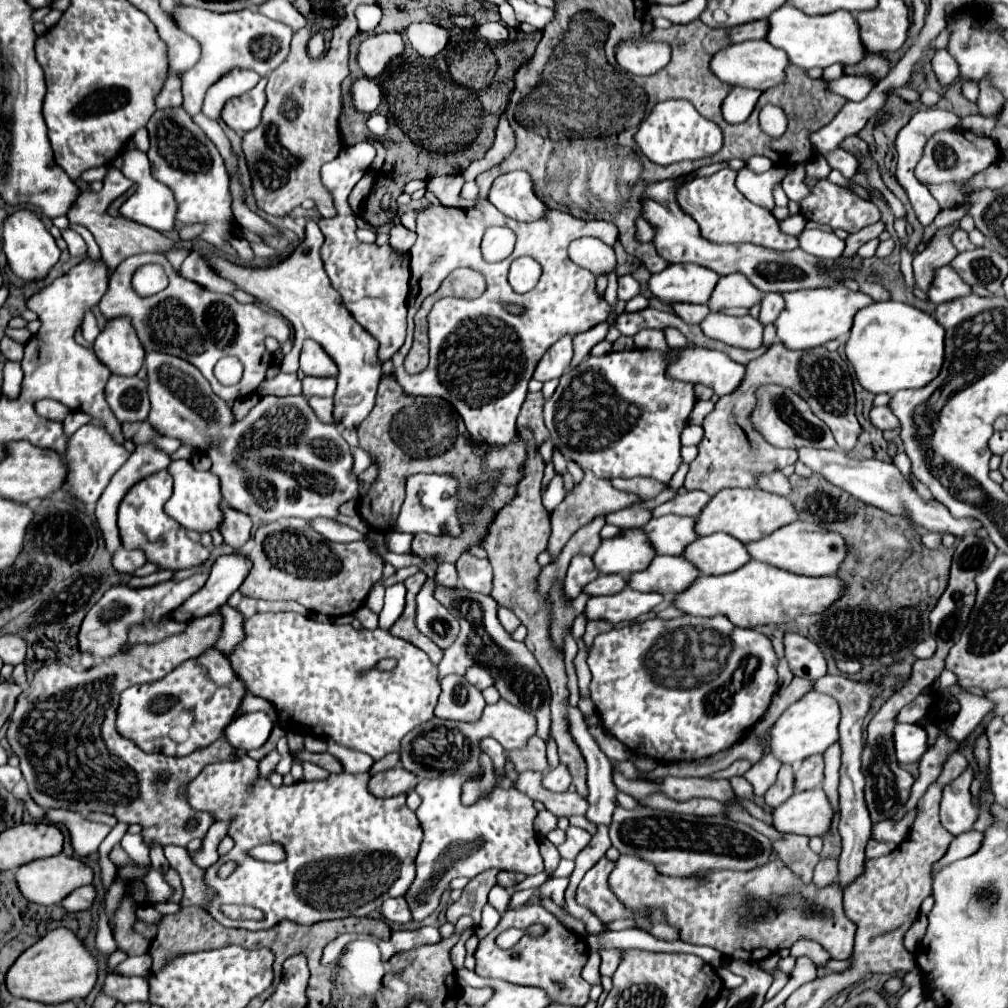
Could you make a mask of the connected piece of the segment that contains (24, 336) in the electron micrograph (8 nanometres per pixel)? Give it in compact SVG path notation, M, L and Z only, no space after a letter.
M11 328L6 329L6 335L13 340L25 344L32 337L32 333L27 328Z

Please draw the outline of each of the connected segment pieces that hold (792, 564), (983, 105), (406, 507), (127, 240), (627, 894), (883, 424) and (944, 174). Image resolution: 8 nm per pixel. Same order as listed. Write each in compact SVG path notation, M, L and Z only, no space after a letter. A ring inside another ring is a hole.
M805 521L785 525L755 543L747 543L747 547L753 559L797 575L835 575L847 555L847 543L845 539L841 539L841 535L837 535L835 531L825 531L823 527Z
M979 83L979 87L981 87L979 99L977 99L979 113L989 115L989 117L995 117L1001 111L1001 107L1003 107L1005 97L995 87L989 87L989 83Z
M419 473L407 479L407 497L401 509L401 515L397 517L395 531L405 533L431 533L431 535L443 535L441 527L445 525L449 529L449 535L461 533L459 523L459 507L457 507L457 493L459 493L459 481L455 475L429 475ZM447 495L447 497L443 497Z
M120 154L114 161L113 166L109 169L105 181L103 181L103 189L99 193L93 193L93 191L81 191L79 199L75 201L75 205L71 207L71 211L67 213L69 221L71 223L81 223L85 225L93 235L95 235L95 241L99 243L101 247L101 257L103 261L107 263L109 271L113 273L115 267L125 261L127 257L131 255L139 255L139 253L167 253L171 249L177 249L179 247L179 241L177 239L169 239L167 235L155 231L155 229L149 229L145 225L139 225L135 221L129 221L129 219L123 219L123 217L111 217L107 215L107 207L111 205L113 199L117 199L119 195L123 195L131 185L133 181L127 179L121 171L123 165L123 155Z
M621 855L621 857L617 859L617 863L615 863L613 873L609 875L611 891L617 895L617 899L619 899L627 909L633 911L635 929L641 929L641 931L647 931L647 933L649 933L649 931L651 931L649 913L651 913L651 911L663 911L665 921L667 921L671 927L675 927L675 929L679 931L679 939L681 939L681 941L693 943L693 945L709 945L709 947L721 951L727 959L733 959L733 961L751 961L757 949L759 949L759 961L761 961L761 959L765 959L765 957L769 957L769 955L781 951L783 947L789 949L789 947L791 947L795 941L799 941L799 939L817 941L819 945L823 945L823 947L831 953L831 959L849 959L849 957L853 955L853 937L855 937L855 929L857 929L857 927L855 927L853 921L847 919L847 915L845 915L845 911L843 911L843 889L841 889L841 885L839 885L837 881L833 881L833 883L827 885L827 887L817 887L815 883L803 883L803 881L799 879L799 875L795 875L781 859L773 859L773 861L765 863L765 867L755 867L753 871L713 871L713 873L707 873L707 875L701 875L701 877L689 877L689 879L665 877L665 875L653 871L653 869L655 869L655 867L653 867L651 863L647 863L647 861L643 861L643 859L637 859L637 857L633 857L633 855Z
M873 407L871 413L869 413L869 419L871 423L881 429L881 431L887 431L887 429L897 429L899 427L899 421L897 417L891 413L889 407Z
M955 129L955 131L939 131L935 133L927 145L921 161L915 167L915 177L925 185L941 185L941 183L967 183L975 173L983 171L991 163L999 159L999 147L989 137L977 137L971 131Z

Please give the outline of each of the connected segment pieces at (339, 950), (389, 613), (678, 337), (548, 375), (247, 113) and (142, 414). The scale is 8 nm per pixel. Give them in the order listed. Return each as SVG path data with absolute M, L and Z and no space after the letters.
M339 936L324 948L324 963L337 963L348 943L345 936Z
M403 583L389 585L385 593L385 607L379 613L379 627L389 629L397 621L397 617L401 617L403 607L405 607L405 585Z
M671 327L665 329L665 337L667 337L667 343L669 343L671 349L681 349L681 347L687 347L689 345L689 341L677 329L671 329Z
M565 335L565 339L559 339L557 343L553 343L553 347L549 347L549 351L545 351L545 355L541 357L541 363L537 365L537 371L533 373L533 379L537 377L537 381L549 381L549 379L557 379L561 377L573 357L573 347L571 347L571 337Z
M261 79L255 89L247 91L245 95L229 99L221 111L221 119L237 133L245 133L245 131L255 129L261 121L261 111L267 101L265 99L265 85L267 85L267 79Z
M111 375L105 389L107 403L119 421L145 421L149 413L147 383L139 377Z

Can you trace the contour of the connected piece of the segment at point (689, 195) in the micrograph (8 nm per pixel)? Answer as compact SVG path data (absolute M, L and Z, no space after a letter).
M721 169L709 177L697 177L691 183L685 183L677 191L677 203L689 217L693 217L699 227L701 235L713 243L755 243L767 249L777 251L791 251L799 247L799 241L791 235L781 233L777 219L771 211L751 203L743 193L735 187L737 171Z

